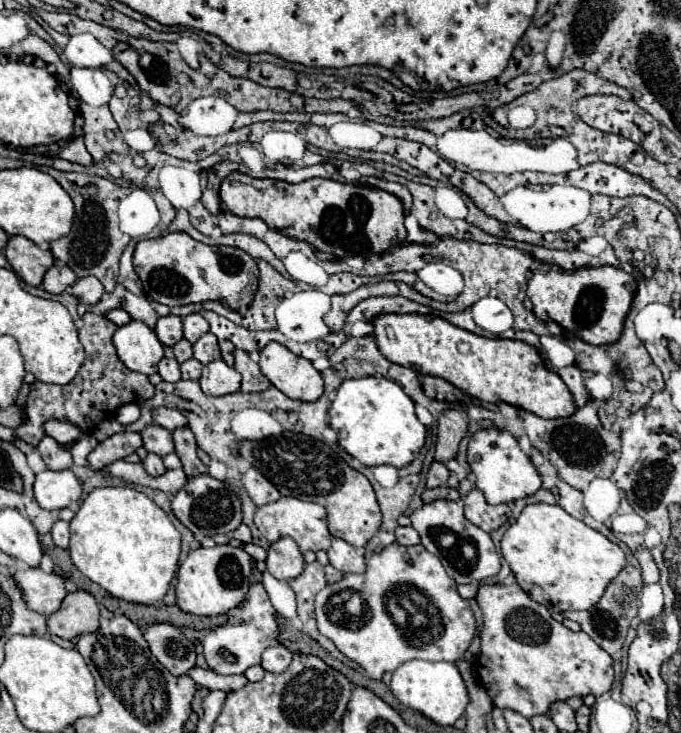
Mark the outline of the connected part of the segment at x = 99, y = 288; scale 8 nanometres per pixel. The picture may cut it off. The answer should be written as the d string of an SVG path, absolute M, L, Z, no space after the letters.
M86 276L86 278L80 278L72 284L72 294L82 304L96 304L100 300L100 296L104 294L104 286L94 276Z

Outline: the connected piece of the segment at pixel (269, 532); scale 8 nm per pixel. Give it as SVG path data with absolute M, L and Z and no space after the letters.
M282 496L280 500L276 500L272 504L260 506L256 516L254 516L254 524L270 542L276 542L284 536L294 538L302 552L306 552L306 550L312 550L312 552L328 550L330 542L332 542L332 536L326 528L326 510L320 504L302 502L302 500L290 498L290 496Z

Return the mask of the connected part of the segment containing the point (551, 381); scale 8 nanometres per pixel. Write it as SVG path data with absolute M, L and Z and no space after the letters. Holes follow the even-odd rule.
M380 314L372 324L378 350L394 364L412 368L418 374L440 376L478 400L506 402L540 418L566 418L576 412L574 398L562 378L550 372L538 350L526 342L476 336L438 316L422 314ZM460 344L468 344L468 350L462 352Z

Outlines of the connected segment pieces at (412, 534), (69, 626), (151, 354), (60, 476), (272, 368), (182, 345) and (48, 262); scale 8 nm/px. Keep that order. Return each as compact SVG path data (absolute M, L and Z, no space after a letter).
M398 526L396 528L396 542L398 544L402 544L402 546L416 546L416 544L420 544L420 536L418 536L418 532L414 530L414 528L402 528L402 526Z
M78 590L64 598L58 612L48 618L48 632L64 640L74 640L80 634L90 634L98 630L100 608L90 592Z
M132 320L120 326L112 338L118 358L126 368L142 374L154 374L156 364L164 356L164 346L156 338L156 334L140 320Z
M44 470L36 474L34 498L44 510L66 508L72 500L80 500L80 496L82 488L72 470L62 470L62 472Z
M270 342L260 352L260 370L262 374L286 396L314 402L322 396L322 376L320 372L304 358L290 352L278 342Z
M182 338L176 346L174 346L174 356L176 356L176 360L182 364L182 362L186 362L186 360L190 360L192 358L192 344L186 340L186 338Z
M10 236L4 248L4 256L10 262L12 270L28 286L40 286L46 270L54 264L50 250L36 246L24 236Z

